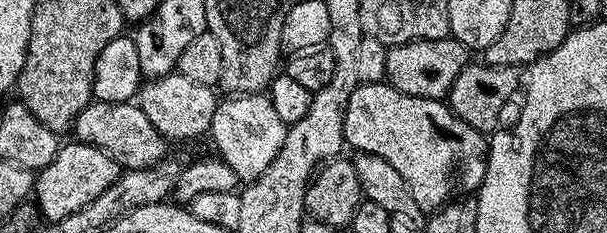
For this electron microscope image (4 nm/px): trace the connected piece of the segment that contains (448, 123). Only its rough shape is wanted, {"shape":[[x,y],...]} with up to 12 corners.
{"shape":[[359,83],[343,138],[424,214],[478,193],[489,140],[443,100]]}

